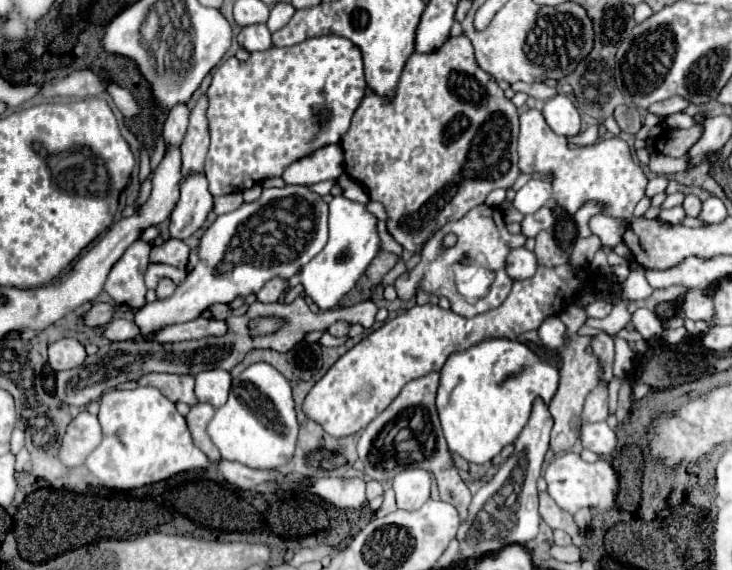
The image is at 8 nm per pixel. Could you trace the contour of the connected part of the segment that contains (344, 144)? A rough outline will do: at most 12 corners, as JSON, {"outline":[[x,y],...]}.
{"outline":[[468,37],[368,93],[346,173],[420,253],[508,189],[518,109]]}

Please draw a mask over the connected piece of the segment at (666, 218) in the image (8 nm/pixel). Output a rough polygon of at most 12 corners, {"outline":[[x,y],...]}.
{"outline":[[682,206],[663,209],[658,218],[677,225],[686,217]]}

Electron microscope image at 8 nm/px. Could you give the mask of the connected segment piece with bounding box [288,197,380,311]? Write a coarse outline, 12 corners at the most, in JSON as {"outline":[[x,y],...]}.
{"outline":[[330,201],[326,247],[288,280],[334,309],[378,255],[376,217]]}

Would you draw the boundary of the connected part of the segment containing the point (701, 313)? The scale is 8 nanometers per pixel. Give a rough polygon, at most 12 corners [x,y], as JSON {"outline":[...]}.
{"outline":[[708,291],[680,295],[682,319],[712,319]]}

